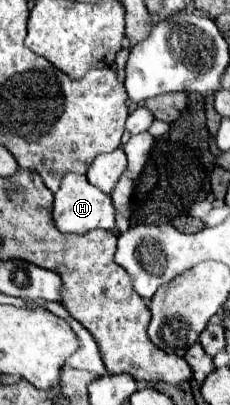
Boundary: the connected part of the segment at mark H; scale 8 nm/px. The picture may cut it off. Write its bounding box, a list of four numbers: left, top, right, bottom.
[52,173,120,233]

